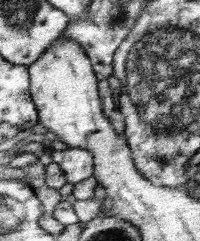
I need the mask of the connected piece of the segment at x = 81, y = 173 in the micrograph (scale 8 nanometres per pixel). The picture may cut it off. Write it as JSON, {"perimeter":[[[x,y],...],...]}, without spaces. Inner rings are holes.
{"perimeter":[[[69,147],[62,151],[49,149],[49,153],[65,173],[68,183],[75,184],[94,176],[94,160],[89,150]]]}

